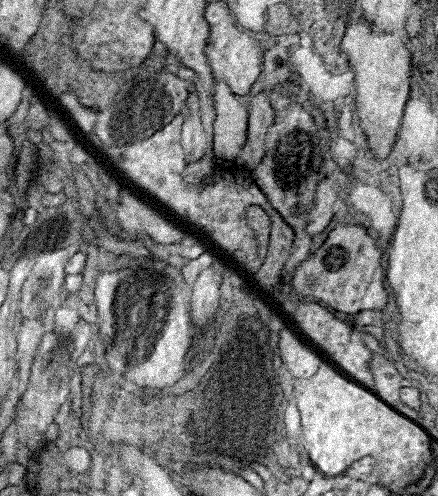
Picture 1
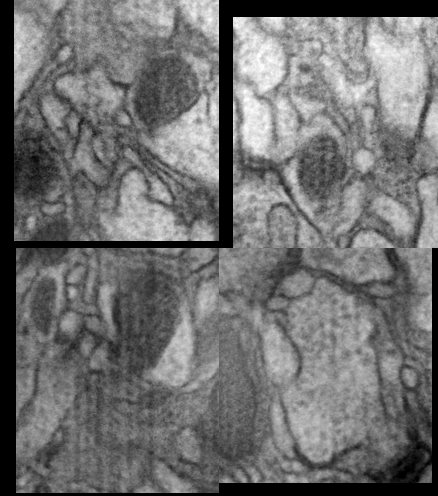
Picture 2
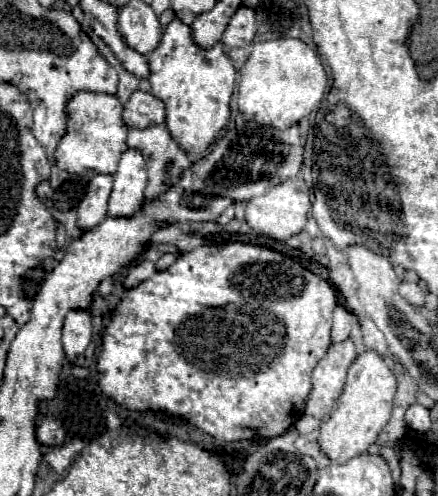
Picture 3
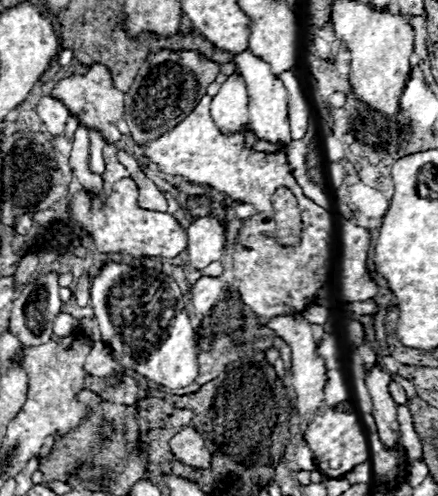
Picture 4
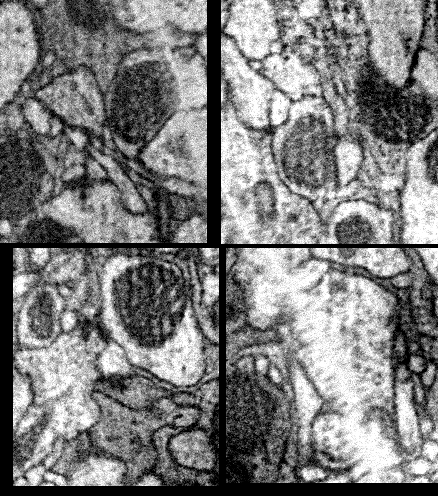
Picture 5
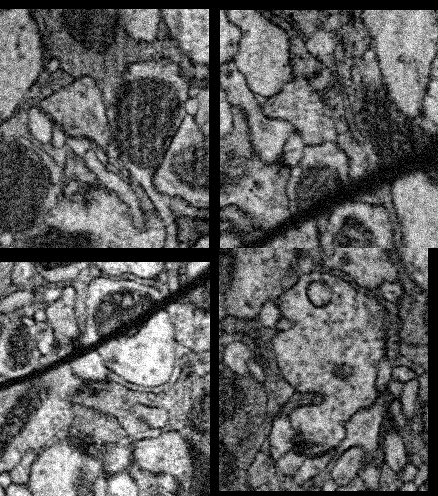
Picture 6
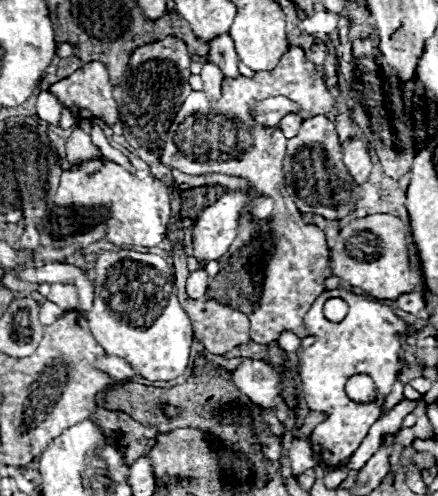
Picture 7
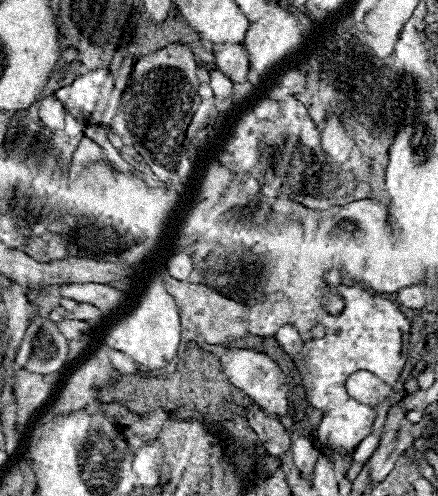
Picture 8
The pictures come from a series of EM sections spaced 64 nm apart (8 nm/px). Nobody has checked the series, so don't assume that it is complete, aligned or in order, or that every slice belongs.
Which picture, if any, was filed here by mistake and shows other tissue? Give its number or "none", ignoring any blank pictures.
3

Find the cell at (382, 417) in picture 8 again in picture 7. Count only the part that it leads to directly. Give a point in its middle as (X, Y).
(397, 394)

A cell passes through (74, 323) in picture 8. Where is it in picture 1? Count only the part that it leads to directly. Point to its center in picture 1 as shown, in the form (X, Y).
(65, 319)

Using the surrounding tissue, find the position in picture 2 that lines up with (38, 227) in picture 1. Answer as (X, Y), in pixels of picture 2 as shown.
(38, 234)

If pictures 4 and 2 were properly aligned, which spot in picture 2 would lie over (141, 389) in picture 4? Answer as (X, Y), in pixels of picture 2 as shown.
(144, 386)

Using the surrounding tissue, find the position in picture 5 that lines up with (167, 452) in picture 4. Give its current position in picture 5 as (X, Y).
(168, 453)

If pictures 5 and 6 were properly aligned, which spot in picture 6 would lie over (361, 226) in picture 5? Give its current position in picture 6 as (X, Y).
(355, 232)

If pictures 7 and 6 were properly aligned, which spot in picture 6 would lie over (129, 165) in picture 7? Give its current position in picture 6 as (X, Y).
(125, 188)

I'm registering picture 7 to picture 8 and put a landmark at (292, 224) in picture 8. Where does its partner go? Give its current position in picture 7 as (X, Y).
(313, 234)

